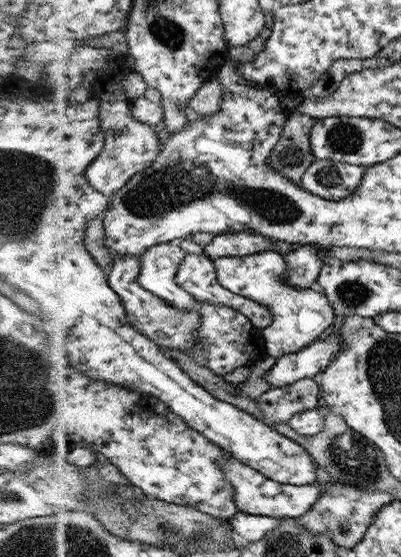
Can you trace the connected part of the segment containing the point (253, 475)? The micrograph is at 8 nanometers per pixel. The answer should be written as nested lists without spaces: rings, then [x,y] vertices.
[[[229,453],[227,455],[229,459],[224,471],[226,471],[226,478],[230,480],[230,484],[236,488],[236,504],[242,513],[298,519],[308,513],[308,510],[311,510],[322,495],[322,487],[318,483],[305,486],[284,485],[275,479],[268,478],[266,474],[256,468],[240,462],[235,456],[231,456]]]

